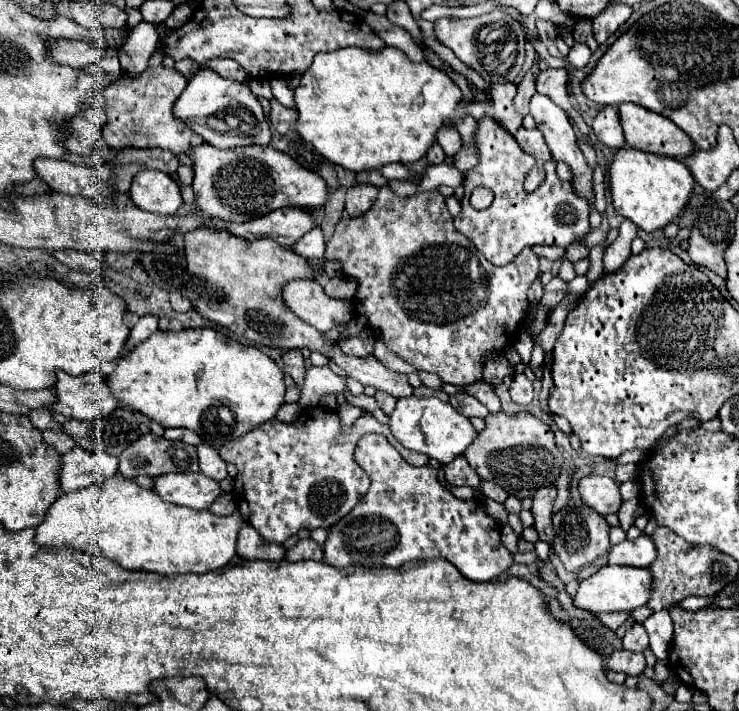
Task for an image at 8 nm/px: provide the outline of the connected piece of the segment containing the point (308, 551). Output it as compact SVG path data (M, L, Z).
M300 540L294 548L286 552L288 562L300 562L300 560L322 560L322 548L314 540Z

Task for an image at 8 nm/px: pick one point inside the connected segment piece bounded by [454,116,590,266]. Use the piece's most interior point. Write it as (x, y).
(553, 215)

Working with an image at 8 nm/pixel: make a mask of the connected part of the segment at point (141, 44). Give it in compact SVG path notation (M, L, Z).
M142 20L136 28L130 30L124 46L118 52L121 69L128 76L140 76L146 70L146 62L152 56L152 50L156 48L158 40L158 26Z

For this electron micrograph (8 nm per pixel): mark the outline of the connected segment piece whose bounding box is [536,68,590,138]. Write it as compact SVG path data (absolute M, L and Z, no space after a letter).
M548 68L548 70L542 70L536 76L536 90L540 94L550 96L560 108L564 108L570 114L570 118L574 120L580 134L588 138L590 130L588 130L586 122L582 120L580 112L576 112L576 108L572 108L572 104L570 104L570 98L568 98L568 92L566 92L566 82L568 82L568 72L566 70L550 70Z

